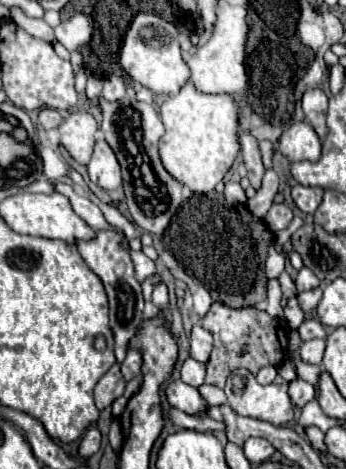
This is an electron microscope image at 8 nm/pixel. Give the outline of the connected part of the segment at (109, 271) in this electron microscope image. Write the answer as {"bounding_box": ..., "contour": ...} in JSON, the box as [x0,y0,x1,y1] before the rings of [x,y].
{"bounding_box":[76,230,144,362],"contour":[[[112,230],[98,232],[98,236],[90,242],[78,242],[76,244],[82,260],[88,264],[88,268],[102,280],[108,302],[110,302],[110,328],[114,332],[115,357],[118,362],[126,358],[128,344],[136,336],[140,322],[142,322],[142,308],[144,308],[144,298],[138,280],[134,278],[134,268],[128,250],[120,248],[120,236]]]}

